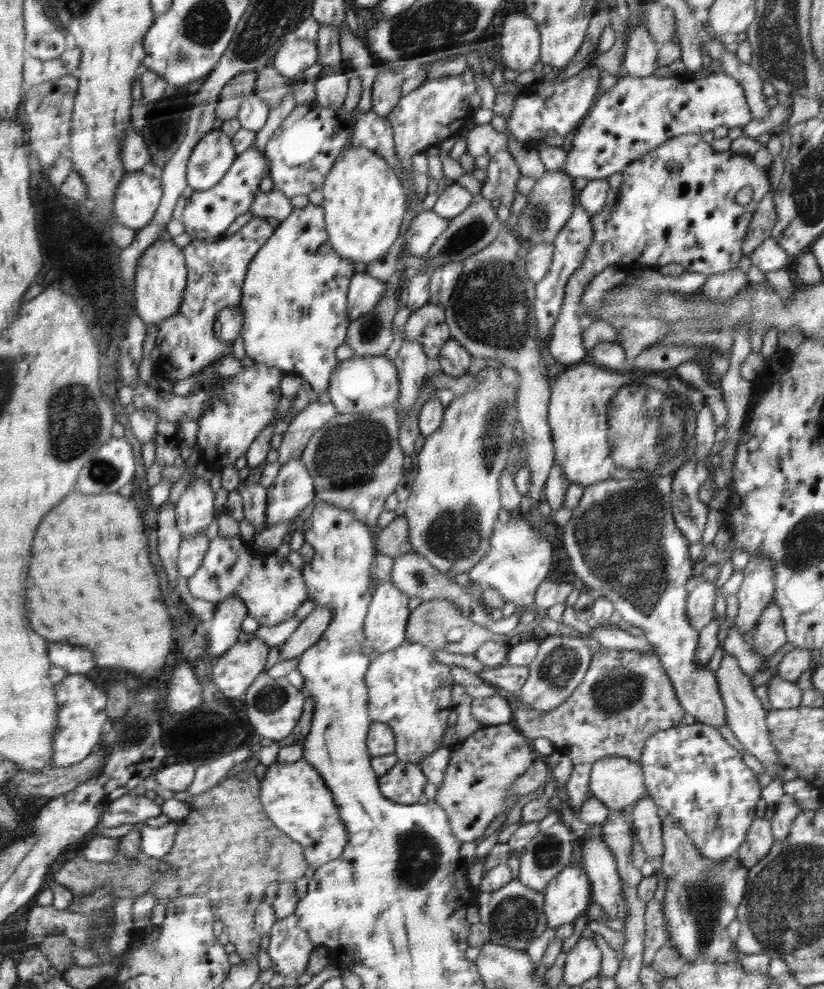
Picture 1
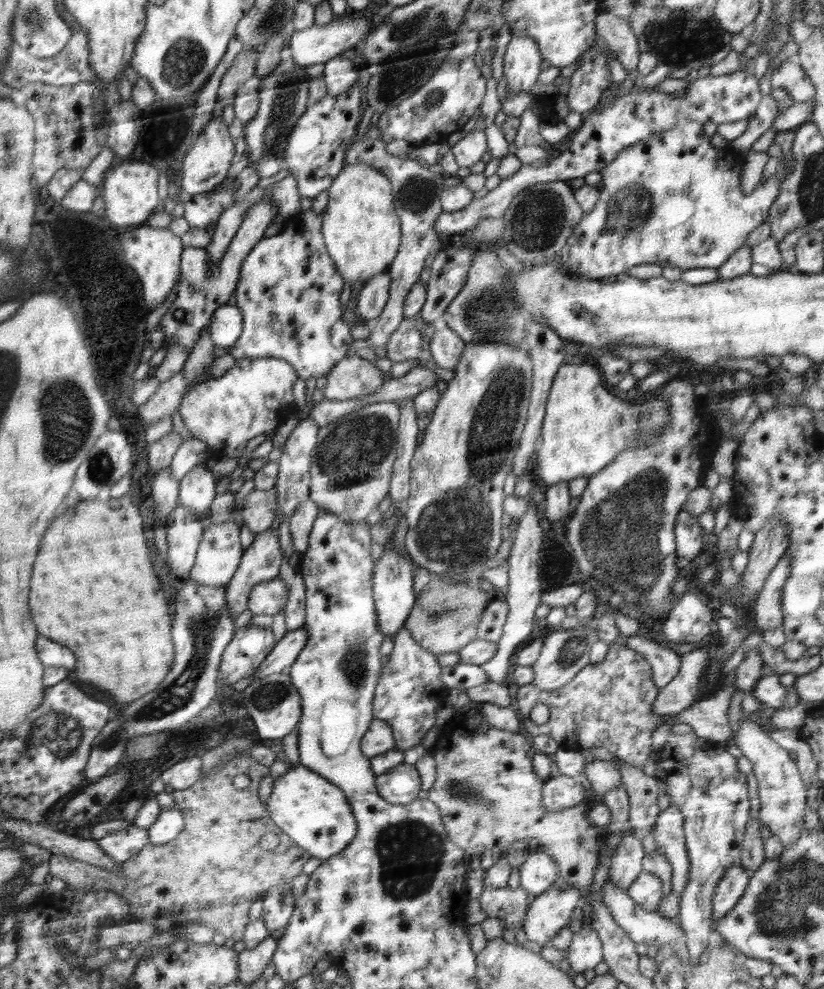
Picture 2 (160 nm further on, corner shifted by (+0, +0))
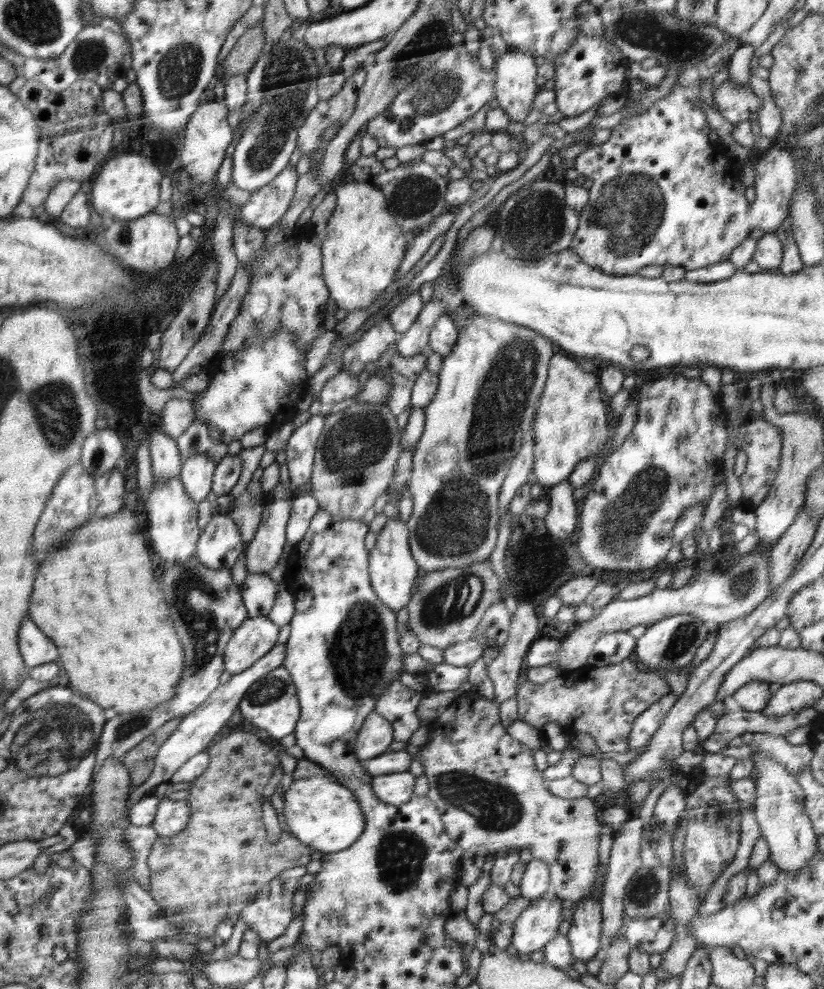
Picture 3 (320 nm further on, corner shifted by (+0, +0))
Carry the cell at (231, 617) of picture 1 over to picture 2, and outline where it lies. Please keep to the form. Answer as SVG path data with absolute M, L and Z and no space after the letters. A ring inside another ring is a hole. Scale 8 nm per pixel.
M267 528L262 534L257 534L256 539L246 550L243 550L244 556L241 558L240 565L236 570L234 577L225 586L224 598L226 606L230 612L230 618L233 621L238 618L248 608L248 600L251 590L258 584L270 581L279 575L280 565L282 564L283 551L279 542L279 534L272 532Z

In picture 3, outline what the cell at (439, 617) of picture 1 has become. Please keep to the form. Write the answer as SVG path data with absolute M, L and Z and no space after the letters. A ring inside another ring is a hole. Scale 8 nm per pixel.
M484 563L427 572L427 576L417 582L407 610L411 632L422 645L444 650L450 645L467 641L480 625L484 612L504 598L499 578Z

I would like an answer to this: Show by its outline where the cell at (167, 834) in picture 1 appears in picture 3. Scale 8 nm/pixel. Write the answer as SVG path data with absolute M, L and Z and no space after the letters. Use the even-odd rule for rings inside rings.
M168 796L159 800L152 828L158 838L163 841L182 832L190 819L190 807L185 800L171 800Z

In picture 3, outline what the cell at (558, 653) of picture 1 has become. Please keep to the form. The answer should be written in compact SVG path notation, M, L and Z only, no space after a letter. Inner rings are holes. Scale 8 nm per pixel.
M757 549L742 556L734 566L727 569L718 567L698 569L691 582L678 589L655 588L647 596L634 600L611 601L604 609L584 623L575 624L564 638L560 639L561 649L557 652L556 664L549 664L558 672L574 671L587 664L594 643L602 635L628 631L632 626L646 625L649 627L671 615L688 614L696 616L700 621L710 625L722 624L740 619L752 613L766 598L770 591L770 568L768 553Z

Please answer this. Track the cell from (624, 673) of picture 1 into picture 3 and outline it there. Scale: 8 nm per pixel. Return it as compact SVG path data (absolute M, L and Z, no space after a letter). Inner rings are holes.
M631 656L618 664L600 668L586 664L574 671L564 671L544 684L524 682L514 697L522 722L539 730L547 722L555 722L571 737L590 735L601 752L625 753L629 750L629 734L636 717L671 692L661 676L660 672L646 669Z

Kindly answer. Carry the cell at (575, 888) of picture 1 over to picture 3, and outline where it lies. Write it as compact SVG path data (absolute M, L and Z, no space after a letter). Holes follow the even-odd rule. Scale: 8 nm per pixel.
M550 894L550 897L543 896L532 901L528 908L525 908L513 922L513 935L509 952L520 957L529 957L533 952L543 950L544 945L559 933L558 927L563 921L560 914L562 901L562 898L557 898L553 894Z

